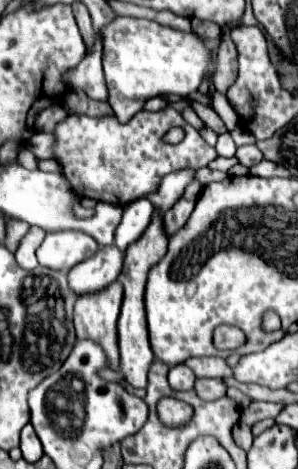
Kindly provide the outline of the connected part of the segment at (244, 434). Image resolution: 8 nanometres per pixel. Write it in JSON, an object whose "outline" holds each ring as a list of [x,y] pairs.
{"outline":[[[242,422],[236,424],[232,429],[232,436],[234,436],[234,442],[240,444],[246,452],[251,448],[254,437],[251,428],[246,424]]]}

